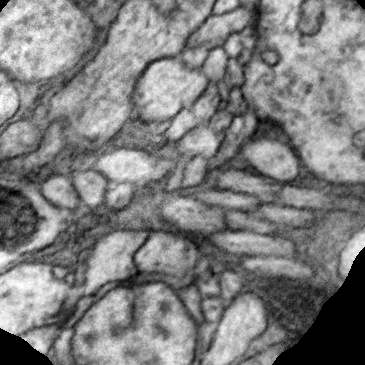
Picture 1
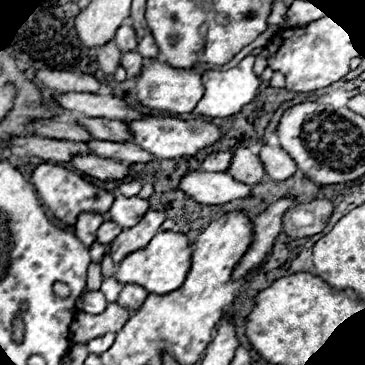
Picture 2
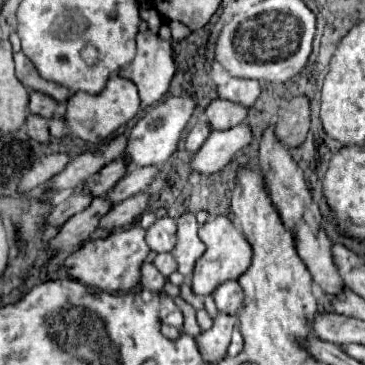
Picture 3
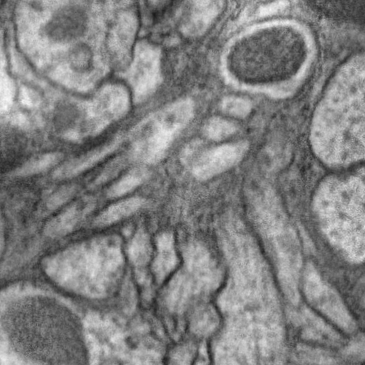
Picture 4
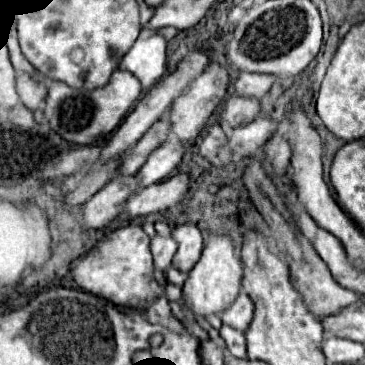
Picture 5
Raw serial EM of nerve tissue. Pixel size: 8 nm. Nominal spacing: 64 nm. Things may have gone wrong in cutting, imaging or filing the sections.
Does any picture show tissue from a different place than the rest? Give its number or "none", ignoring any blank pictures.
none

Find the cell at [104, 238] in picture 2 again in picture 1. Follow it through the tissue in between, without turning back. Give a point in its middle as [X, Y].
[220, 121]

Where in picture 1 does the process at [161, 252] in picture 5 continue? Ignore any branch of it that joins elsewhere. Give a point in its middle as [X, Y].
[204, 140]

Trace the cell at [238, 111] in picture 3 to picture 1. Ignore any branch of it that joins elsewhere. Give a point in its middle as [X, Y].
[90, 185]

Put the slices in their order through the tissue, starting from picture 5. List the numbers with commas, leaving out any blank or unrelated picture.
5, 4, 3, 2, 1

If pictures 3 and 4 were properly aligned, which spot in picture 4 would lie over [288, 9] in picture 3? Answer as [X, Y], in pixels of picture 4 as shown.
[287, 31]

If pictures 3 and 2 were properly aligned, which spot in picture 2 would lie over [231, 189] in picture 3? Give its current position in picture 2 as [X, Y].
[206, 228]

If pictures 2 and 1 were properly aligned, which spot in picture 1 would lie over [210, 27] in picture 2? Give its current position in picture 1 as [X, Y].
[130, 324]

